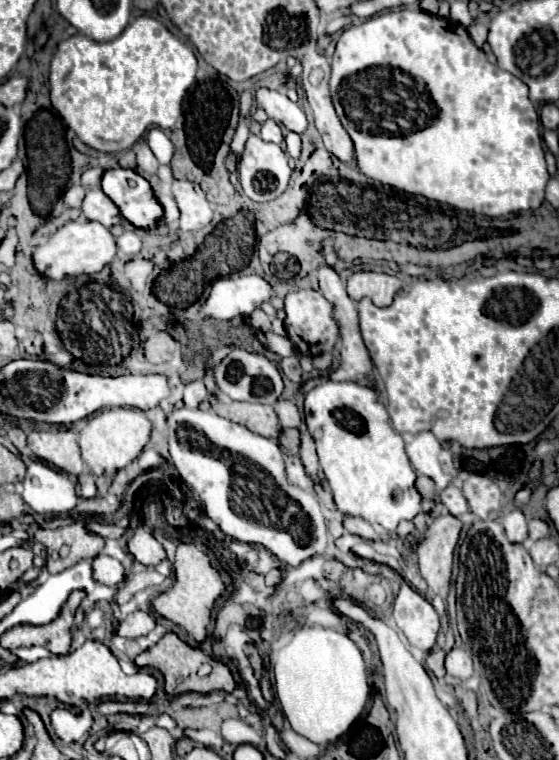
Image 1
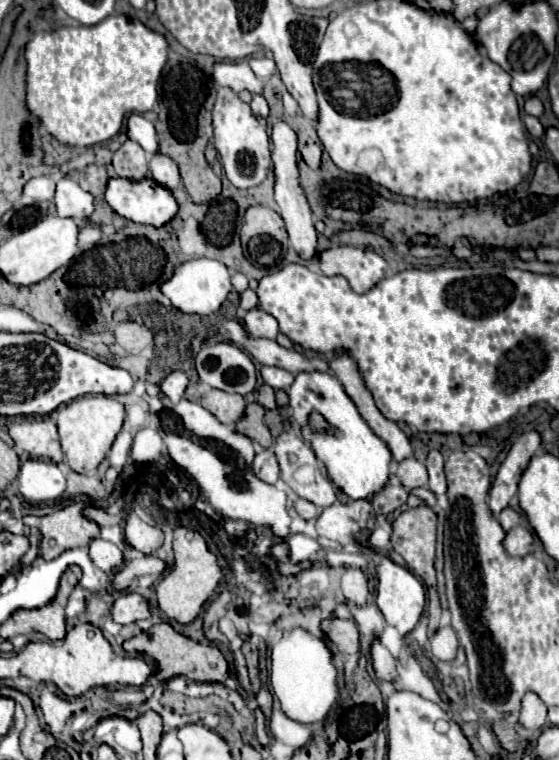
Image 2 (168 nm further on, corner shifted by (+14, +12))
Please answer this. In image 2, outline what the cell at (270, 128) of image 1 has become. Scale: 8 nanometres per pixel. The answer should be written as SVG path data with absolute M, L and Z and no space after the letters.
M256 94L256 96L252 98L252 102L250 102L250 108L252 108L252 112L254 112L258 118L268 118L268 102L264 100L264 96Z

